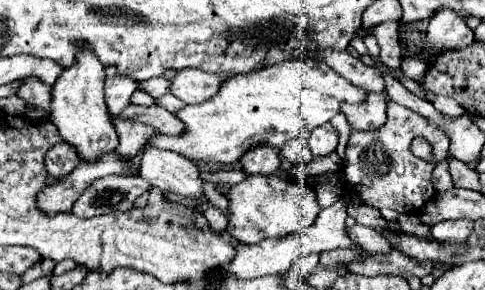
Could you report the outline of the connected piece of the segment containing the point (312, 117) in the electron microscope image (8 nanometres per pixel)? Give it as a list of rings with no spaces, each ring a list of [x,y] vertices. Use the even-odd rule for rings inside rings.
[[[310,57],[284,61],[268,69],[248,75],[236,75],[228,79],[220,91],[200,105],[186,105],[178,111],[178,119],[184,121],[186,133],[182,137],[156,135],[150,139],[160,149],[172,149],[192,161],[216,161],[220,165],[238,163],[240,155],[258,143],[270,143],[282,147],[296,137],[308,137],[314,127],[330,121],[340,103],[362,103],[368,91],[348,83],[348,79],[336,75],[324,63]]]

